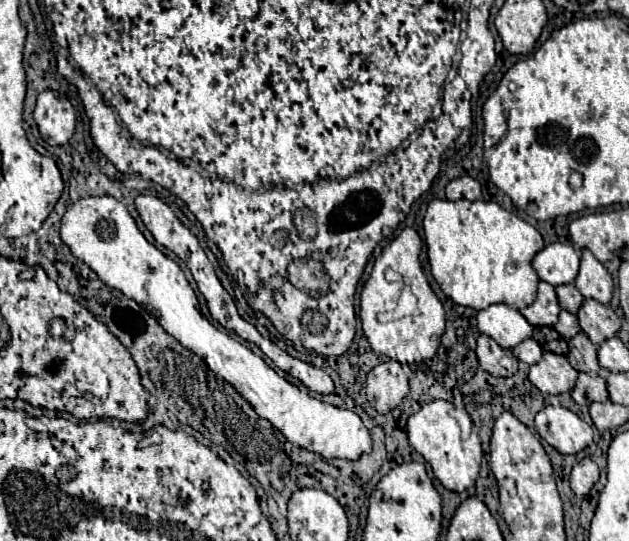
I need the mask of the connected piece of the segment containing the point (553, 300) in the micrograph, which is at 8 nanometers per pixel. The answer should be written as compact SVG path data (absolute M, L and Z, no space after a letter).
M540 281L536 301L530 307L524 307L520 313L534 327L542 327L542 325L552 327L558 321L558 313L560 313L560 305L558 305L558 297L556 297L554 287L546 281Z

